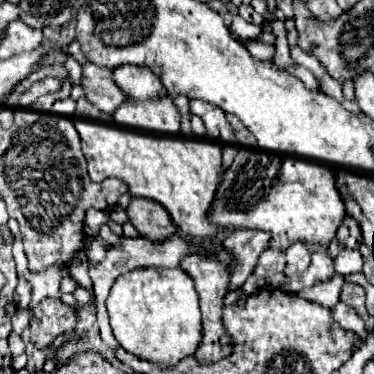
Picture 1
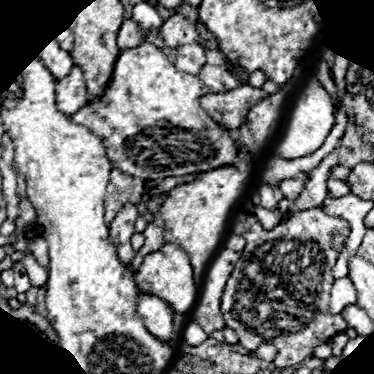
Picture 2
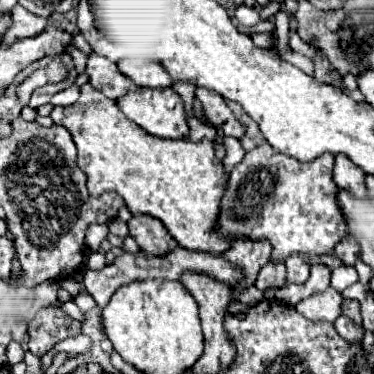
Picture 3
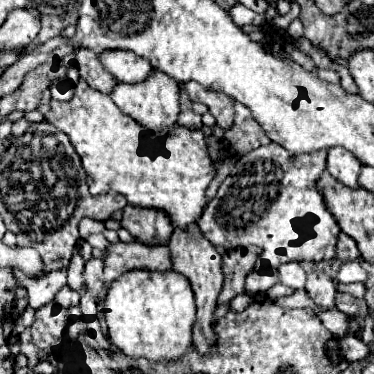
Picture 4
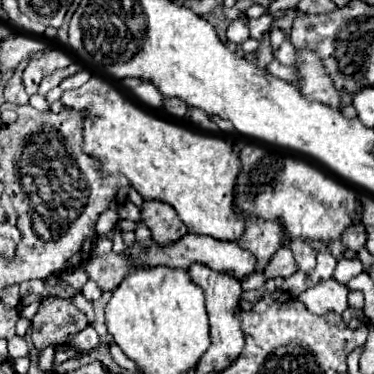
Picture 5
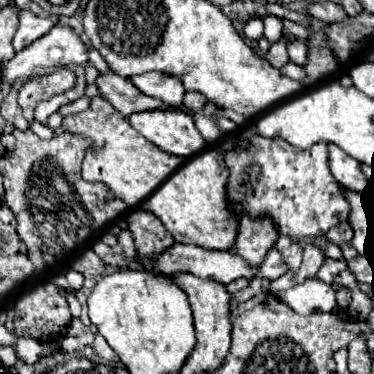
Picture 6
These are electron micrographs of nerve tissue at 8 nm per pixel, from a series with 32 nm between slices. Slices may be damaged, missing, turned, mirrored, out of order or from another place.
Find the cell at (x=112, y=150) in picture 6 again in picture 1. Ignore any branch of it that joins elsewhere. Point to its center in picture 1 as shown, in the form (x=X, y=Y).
(x=180, y=162)

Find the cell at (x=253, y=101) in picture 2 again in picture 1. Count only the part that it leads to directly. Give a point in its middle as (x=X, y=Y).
(x=246, y=245)

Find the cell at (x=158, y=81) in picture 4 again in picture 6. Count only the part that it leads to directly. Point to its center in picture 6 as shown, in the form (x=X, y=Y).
(x=173, y=131)

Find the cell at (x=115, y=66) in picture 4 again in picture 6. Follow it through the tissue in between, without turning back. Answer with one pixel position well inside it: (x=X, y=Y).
(x=153, y=85)

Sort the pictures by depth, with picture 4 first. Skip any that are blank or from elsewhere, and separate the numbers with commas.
4, 2, 1, 3, 5, 6

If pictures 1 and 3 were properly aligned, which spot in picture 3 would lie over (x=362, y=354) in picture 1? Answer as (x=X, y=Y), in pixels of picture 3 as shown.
(x=360, y=364)

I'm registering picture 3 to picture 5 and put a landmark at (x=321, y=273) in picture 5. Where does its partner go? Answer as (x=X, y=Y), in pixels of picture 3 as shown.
(x=316, y=283)

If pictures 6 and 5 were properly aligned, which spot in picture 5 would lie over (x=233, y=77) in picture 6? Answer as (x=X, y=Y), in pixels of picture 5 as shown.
(x=214, y=83)

